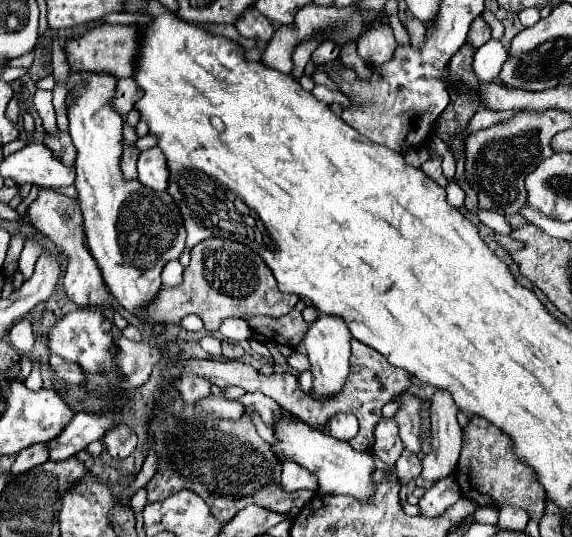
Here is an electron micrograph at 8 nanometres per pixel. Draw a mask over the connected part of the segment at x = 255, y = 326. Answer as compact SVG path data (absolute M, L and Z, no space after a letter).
M298 301L296 307L284 317L278 317L278 319L274 319L274 317L248 319L248 325L254 333L266 337L272 343L296 347L304 339L304 335L310 327L308 323L304 323L302 311L304 311L304 301Z

